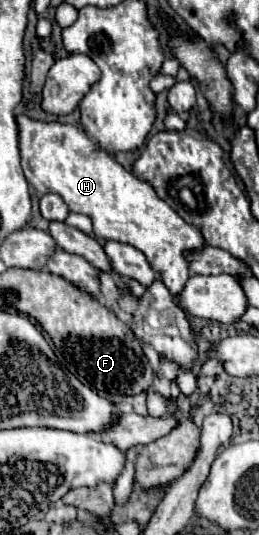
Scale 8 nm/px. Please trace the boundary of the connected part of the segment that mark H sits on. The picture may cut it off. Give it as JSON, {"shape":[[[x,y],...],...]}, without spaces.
{"shape":[[[17,115],[17,125],[23,173],[37,193],[57,193],[65,199],[71,211],[91,217],[99,239],[113,239],[139,249],[147,257],[151,269],[159,273],[171,295],[177,297],[189,281],[189,269],[187,261],[183,261],[183,253],[191,253],[191,249],[207,245],[199,227],[185,223],[147,181],[123,169],[123,165],[91,141],[85,131],[65,123],[33,121],[25,115]]]}

